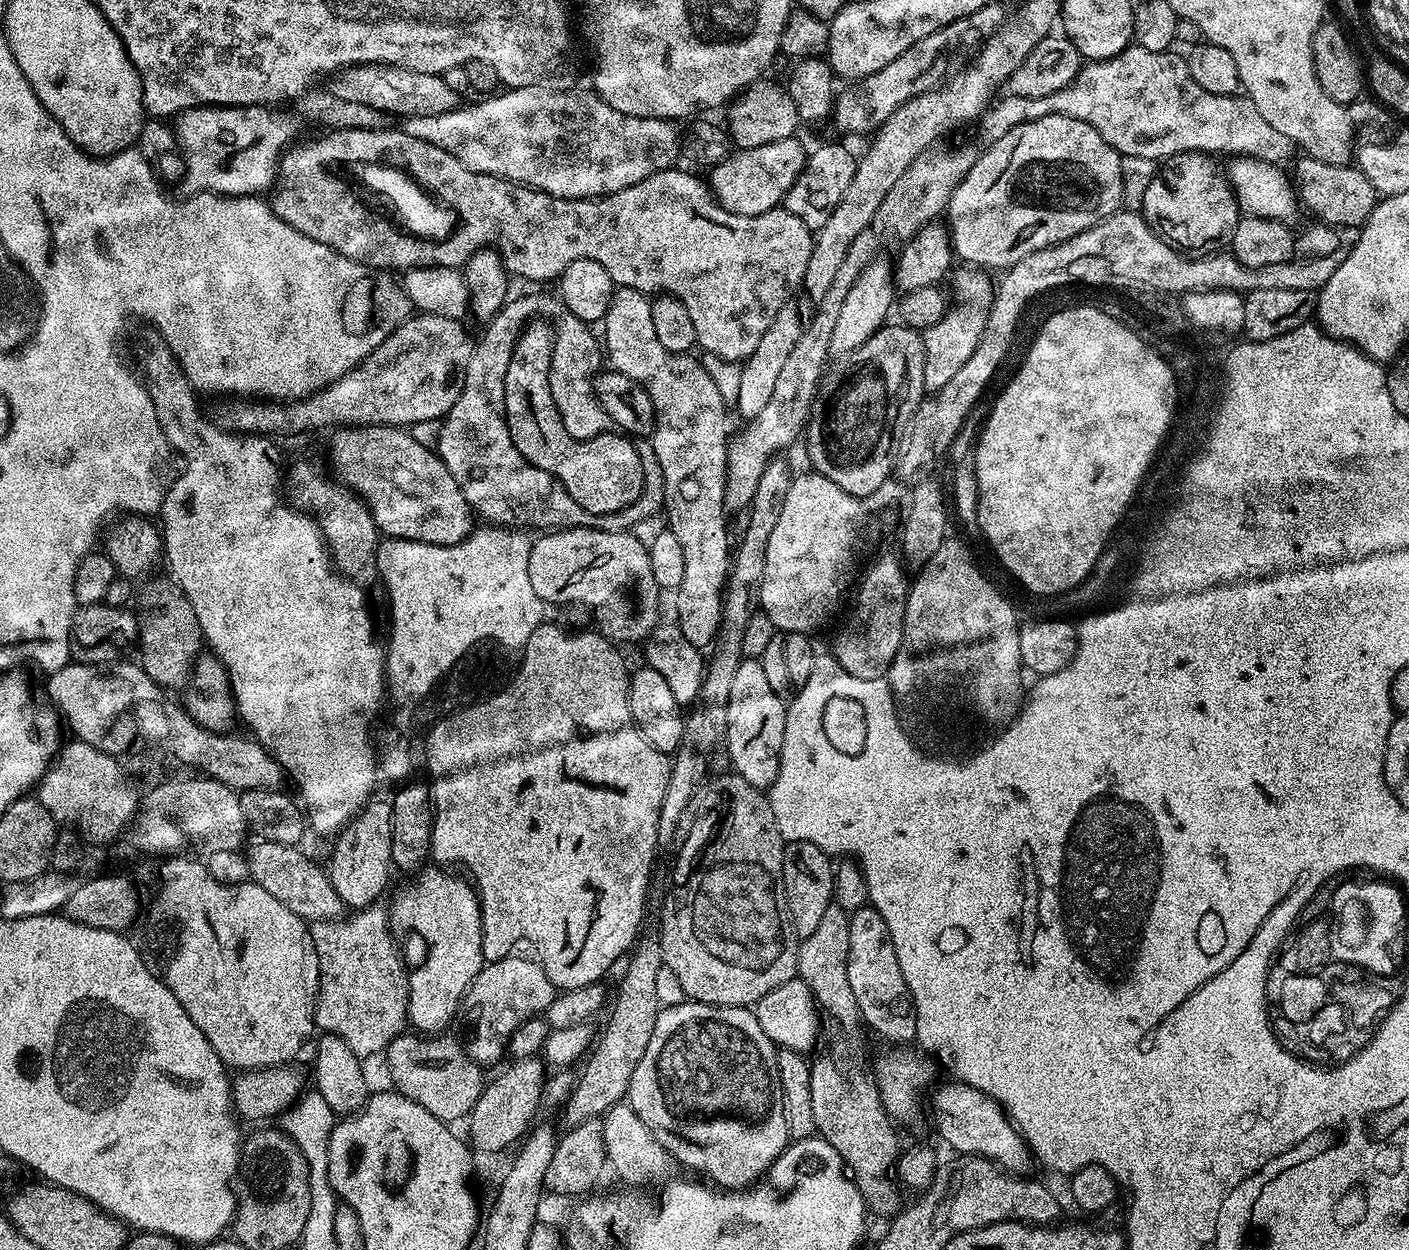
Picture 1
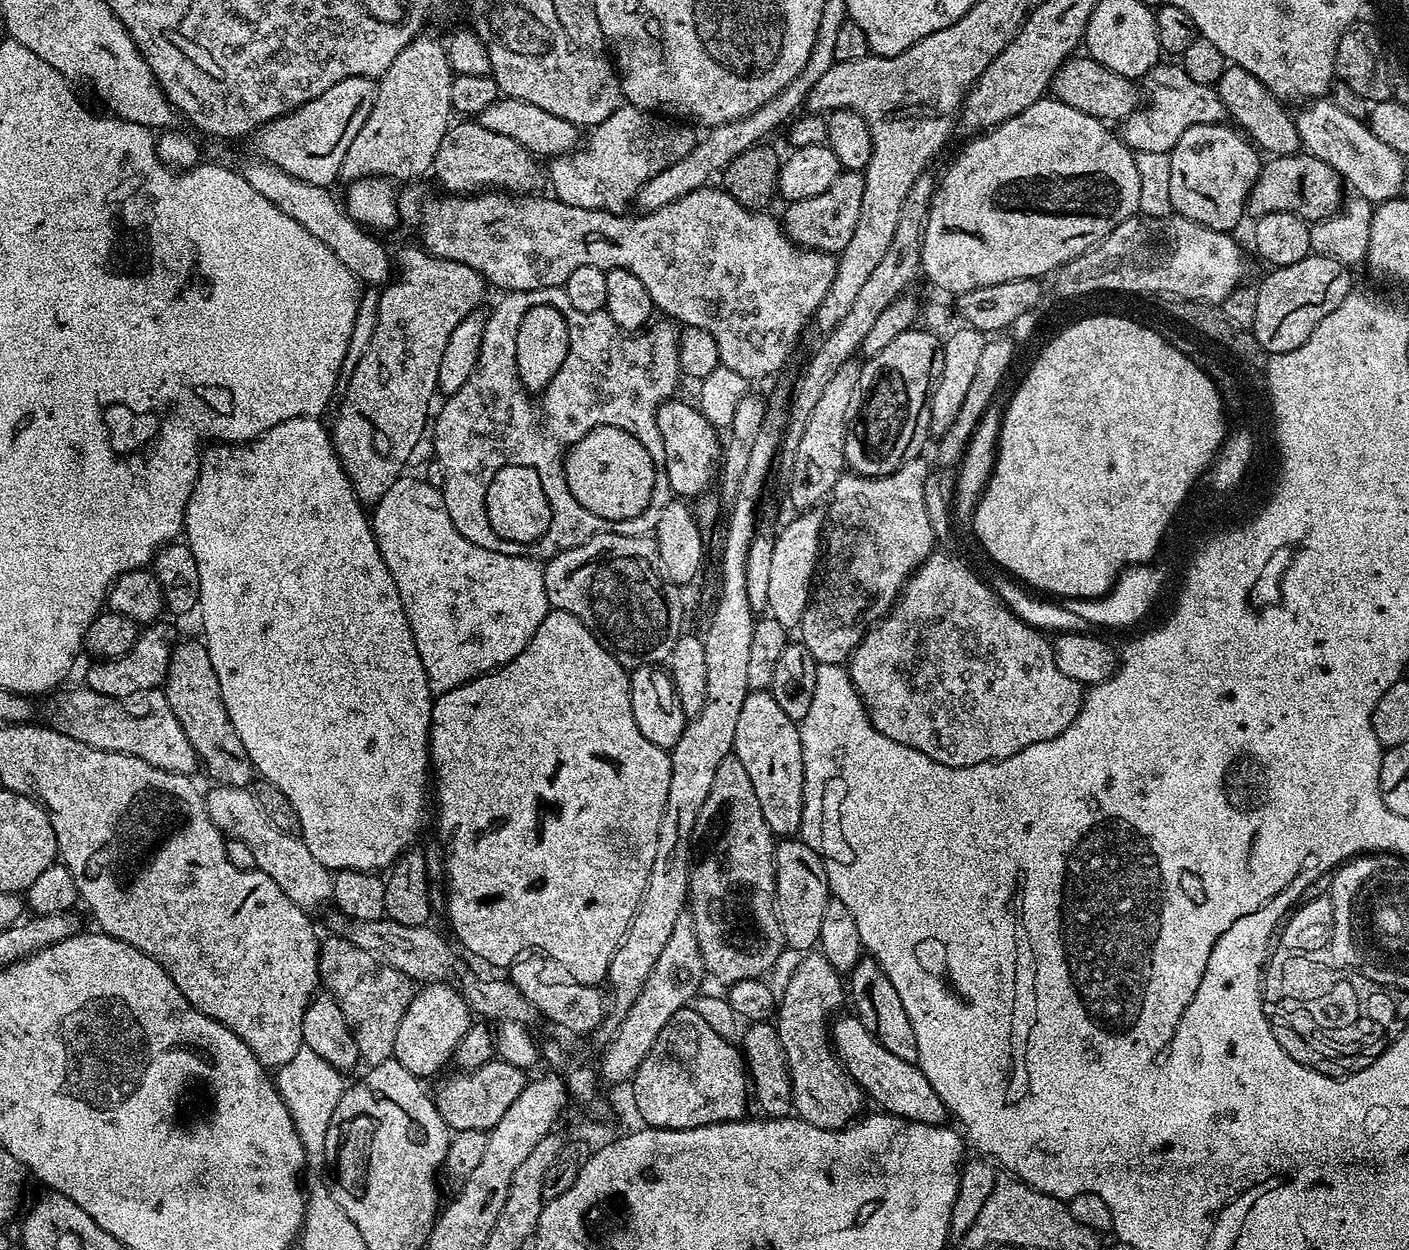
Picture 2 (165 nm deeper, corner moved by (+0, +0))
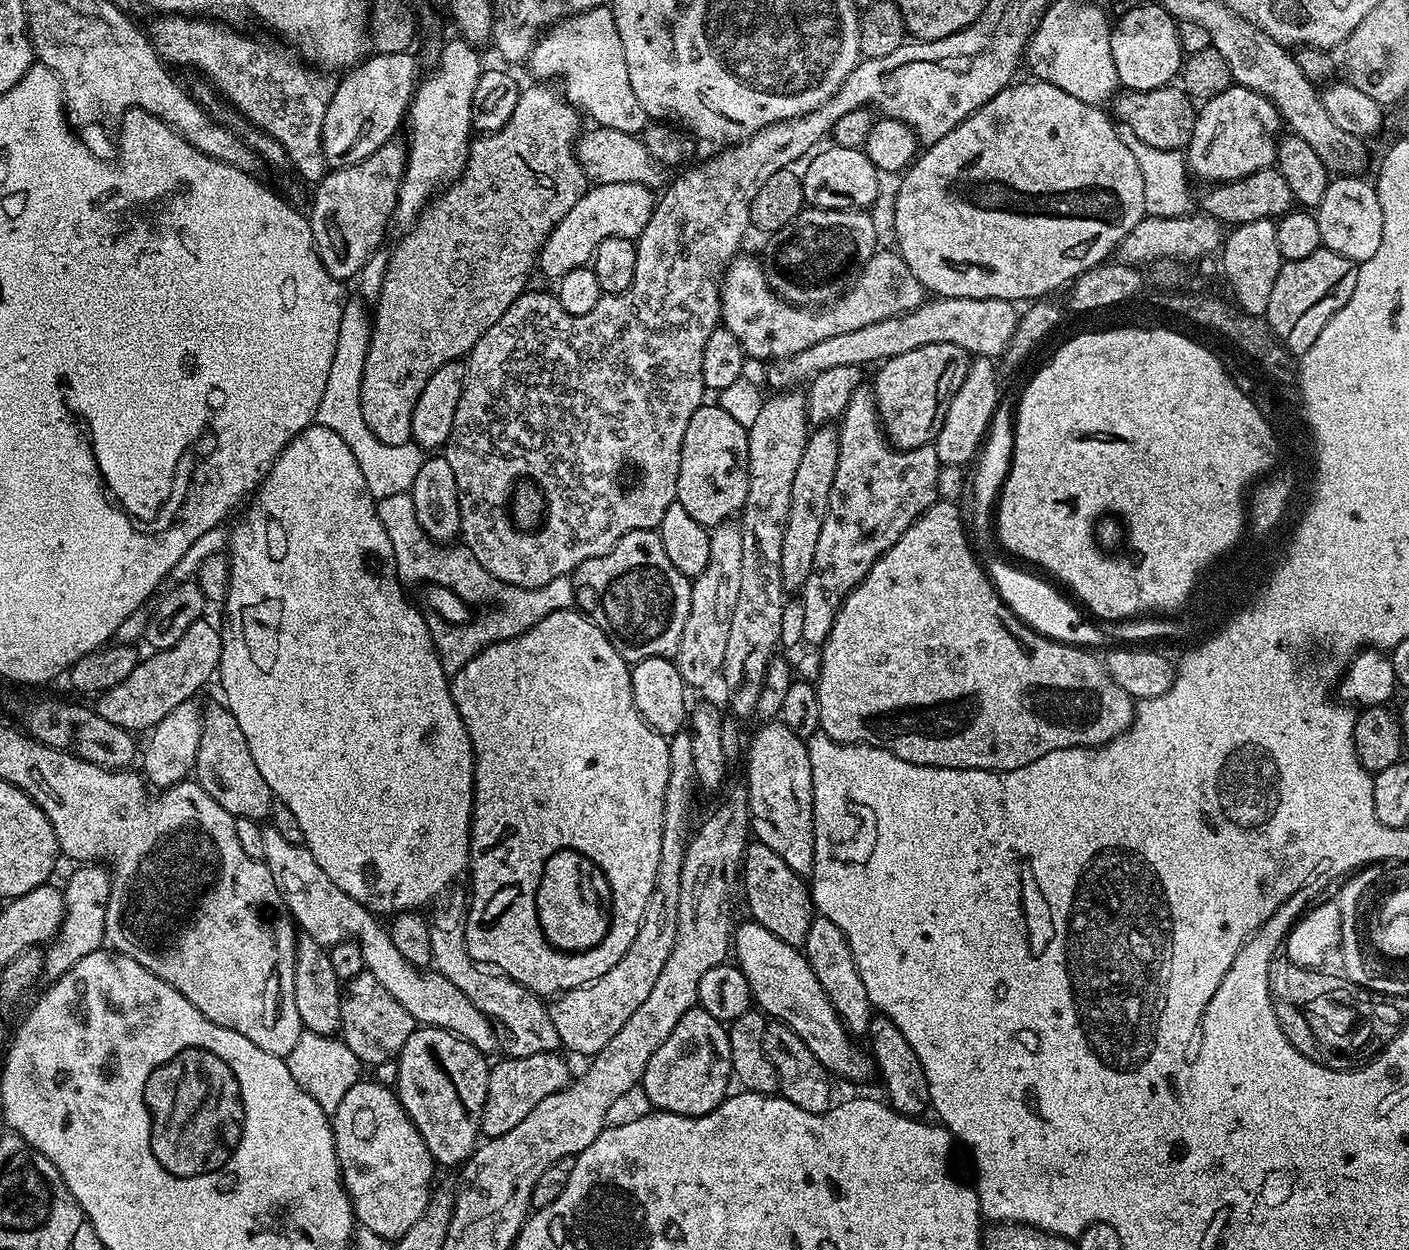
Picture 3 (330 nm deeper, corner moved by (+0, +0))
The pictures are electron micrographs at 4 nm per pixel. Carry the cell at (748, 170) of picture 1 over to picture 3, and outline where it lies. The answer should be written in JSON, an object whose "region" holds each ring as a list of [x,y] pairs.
{"region":[[[828,146],[825,152],[819,152],[807,161],[809,164],[802,171],[805,201],[813,208],[826,210],[871,209],[871,204],[880,196],[882,174],[874,166],[874,162],[870,162],[868,155],[858,148],[835,146]]]}

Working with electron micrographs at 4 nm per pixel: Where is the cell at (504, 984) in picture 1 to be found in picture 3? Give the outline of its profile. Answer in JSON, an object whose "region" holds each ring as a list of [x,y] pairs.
{"region":[[[686,730],[676,732],[669,739],[668,749],[670,777],[663,808],[658,872],[655,874],[654,890],[650,890],[650,902],[646,902],[638,934],[634,942],[630,942],[630,950],[626,950],[619,962],[609,972],[602,974],[602,978],[598,978],[595,984],[586,984],[583,988],[572,988],[569,992],[559,993],[547,1005],[561,1045],[585,1058],[597,1056],[606,1046],[606,1042],[610,1042],[610,1038],[614,1038],[614,1034],[618,1034],[618,1030],[626,1026],[630,1014],[634,1014],[634,1010],[638,1010],[638,1006],[646,1002],[650,990],[654,990],[654,982],[658,982],[658,974],[662,974],[662,966],[666,966],[666,958],[670,958],[674,950],[678,934],[678,898],[682,894],[682,862],[685,860],[685,850],[690,839],[690,827],[686,824],[686,818],[697,787],[691,733]]]}

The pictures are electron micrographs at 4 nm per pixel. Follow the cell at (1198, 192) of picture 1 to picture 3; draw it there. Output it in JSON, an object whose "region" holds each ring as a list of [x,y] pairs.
{"region":[[[1233,83],[1214,98],[1199,105],[1194,122],[1194,134],[1186,149],[1189,173],[1209,185],[1225,184],[1246,178],[1276,162],[1276,131],[1282,128],[1279,110],[1262,94]]]}

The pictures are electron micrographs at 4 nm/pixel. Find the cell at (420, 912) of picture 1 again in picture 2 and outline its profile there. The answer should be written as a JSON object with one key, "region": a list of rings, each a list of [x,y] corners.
{"region":[[[425,984],[413,995],[410,1006],[406,1006],[406,1014],[402,1014],[402,1022],[398,1022],[398,1035],[394,1038],[393,1057],[410,1074],[421,1078],[429,1078],[435,1072],[440,1072],[444,1068],[447,1060],[451,1061],[456,1055],[456,1048],[462,1042],[466,1030],[474,1023],[474,1013],[464,1000],[462,994],[449,984]]]}

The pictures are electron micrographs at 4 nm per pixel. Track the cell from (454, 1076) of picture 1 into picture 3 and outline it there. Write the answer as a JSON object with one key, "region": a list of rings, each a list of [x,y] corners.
{"region":[[[539,1052],[529,1057],[505,1058],[501,1064],[493,1063],[488,1073],[488,1089],[484,1113],[480,1119],[480,1130],[485,1137],[491,1138],[506,1134],[506,1130],[514,1130],[542,1098],[568,1087],[568,1064],[556,1052]]]}

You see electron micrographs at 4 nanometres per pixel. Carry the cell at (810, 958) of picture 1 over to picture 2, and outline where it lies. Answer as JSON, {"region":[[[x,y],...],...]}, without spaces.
{"region":[[[819,950],[801,955],[797,960],[800,961],[788,976],[784,996],[782,992],[779,997],[778,1015],[774,1020],[788,1059],[792,1106],[795,1115],[810,1122],[810,1126],[837,1132],[853,1123],[866,1105],[864,1091],[836,1057],[830,1039],[830,1021],[841,1011],[840,1003],[846,1000],[846,980]]]}

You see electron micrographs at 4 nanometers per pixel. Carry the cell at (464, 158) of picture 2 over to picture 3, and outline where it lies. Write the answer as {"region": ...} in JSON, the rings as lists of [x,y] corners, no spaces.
{"region":[[[532,82],[529,88],[525,87],[518,98],[518,106],[514,106],[514,114],[510,114],[510,122],[502,126],[502,130],[480,134],[469,143],[468,161],[464,167],[464,173],[447,185],[429,203],[428,207],[416,217],[416,223],[407,229],[408,232],[400,240],[400,245],[396,249],[391,249],[388,258],[388,269],[382,282],[380,295],[374,302],[374,321],[368,341],[368,353],[362,361],[362,367],[358,372],[358,416],[364,419],[364,424],[371,435],[376,436],[382,442],[390,446],[407,444],[412,440],[412,419],[414,418],[414,406],[418,406],[418,398],[422,394],[422,389],[426,387],[426,382],[430,382],[430,374],[438,370],[447,360],[459,360],[467,357],[473,346],[510,310],[510,306],[518,297],[529,287],[528,275],[534,272],[538,264],[540,247],[546,242],[546,238],[570,214],[574,202],[583,192],[587,192],[590,187],[590,181],[582,166],[576,157],[576,142],[582,135],[580,128],[581,113],[577,108],[564,97],[563,91],[559,87],[553,86],[548,82]]]}

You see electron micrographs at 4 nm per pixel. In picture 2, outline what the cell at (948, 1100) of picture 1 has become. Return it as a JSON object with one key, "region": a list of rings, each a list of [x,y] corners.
{"region":[[[855,1014],[839,1015],[832,1024],[831,1042],[833,1048],[836,1049],[836,1057],[840,1059],[844,1069],[854,1078],[854,1082],[859,1084],[865,1097],[869,1101],[876,1103],[877,1109],[892,1113],[893,1116],[901,1116],[903,1120],[910,1122],[922,1122],[923,1124],[944,1124],[946,1118],[946,1109],[943,1102],[938,1098],[938,1094],[934,1094],[934,1086],[930,1086],[930,1082],[926,1082],[926,1074],[922,1074],[919,1064],[911,1064],[902,1058],[897,1058],[895,1054],[890,1054],[890,1050],[886,1050],[886,1046],[882,1046],[882,1042],[878,1042],[874,1038],[874,1034],[870,1034],[870,1030],[866,1030],[866,1026],[860,1021],[860,1017]]]}

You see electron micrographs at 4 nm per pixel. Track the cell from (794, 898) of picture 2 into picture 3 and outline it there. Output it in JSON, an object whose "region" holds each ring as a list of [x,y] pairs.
{"region":[[[759,842],[749,843],[744,851],[742,861],[742,888],[744,900],[752,911],[751,919],[757,924],[766,926],[774,938],[782,938],[790,946],[800,948],[806,942],[806,930],[814,918],[812,893],[805,877],[794,874],[770,846]]]}

